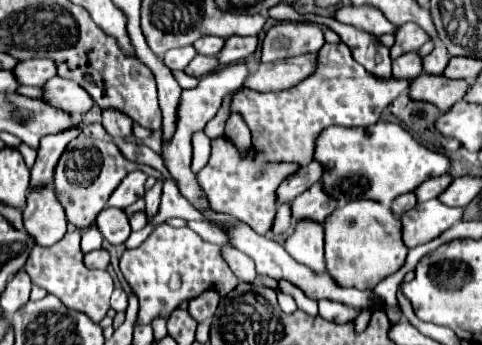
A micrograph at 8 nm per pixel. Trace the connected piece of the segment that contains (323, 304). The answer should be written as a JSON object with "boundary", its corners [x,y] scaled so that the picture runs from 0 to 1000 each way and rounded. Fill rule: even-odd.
{"boundary":[[[660,870],[660,904],[668,922],[714,939],[739,922],[739,899],[722,893],[722,881],[705,881],[705,875],[689,875],[689,870]]]}

